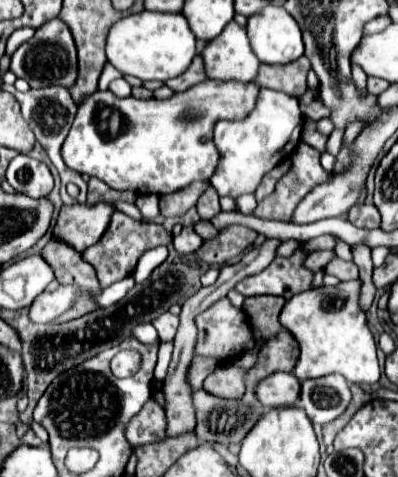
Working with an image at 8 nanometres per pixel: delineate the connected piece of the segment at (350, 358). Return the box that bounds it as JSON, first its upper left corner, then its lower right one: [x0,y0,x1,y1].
[281,280,379,384]

